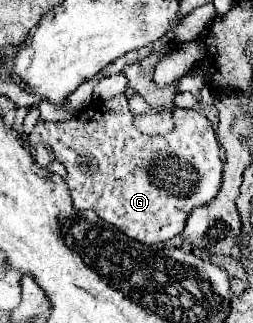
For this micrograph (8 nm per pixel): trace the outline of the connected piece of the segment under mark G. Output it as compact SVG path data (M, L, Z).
M117 95L117 97L109 99L109 101L95 101L93 107L75 113L75 117L69 119L69 121L65 121L65 123L37 121L37 125L35 125L33 131L29 133L29 141L31 141L31 145L37 143L37 141L47 143L47 147L53 151L55 159L59 159L59 161L65 165L65 169L67 169L65 181L67 181L67 185L69 185L69 189L71 189L71 197L73 197L75 209L93 209L103 221L115 225L115 227L121 229L125 235L129 235L129 237L133 237L133 239L139 239L139 241L145 243L145 245L155 245L155 243L161 243L161 241L167 241L167 239L179 235L179 233L183 231L183 227L185 227L185 221L187 221L189 213L191 213L195 207L209 203L209 201L217 195L217 191L219 191L219 187L221 187L219 141L217 141L217 137L215 137L215 131L213 131L209 119L207 119L201 111L197 111L197 109L173 109L173 121L175 121L175 129L173 129L173 133L169 133L169 135L165 135L165 137L147 137L147 135L141 135L141 133L133 127L133 115L129 113L129 105L127 105L125 95Z

